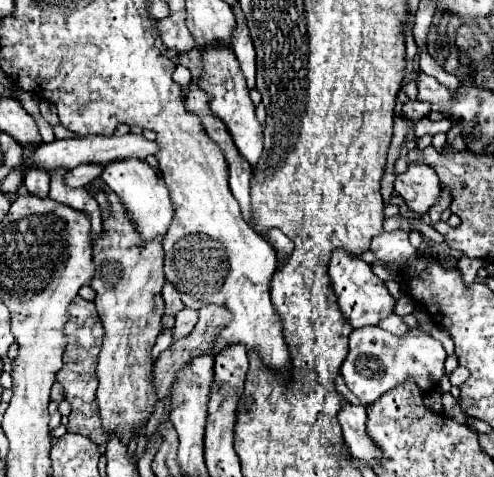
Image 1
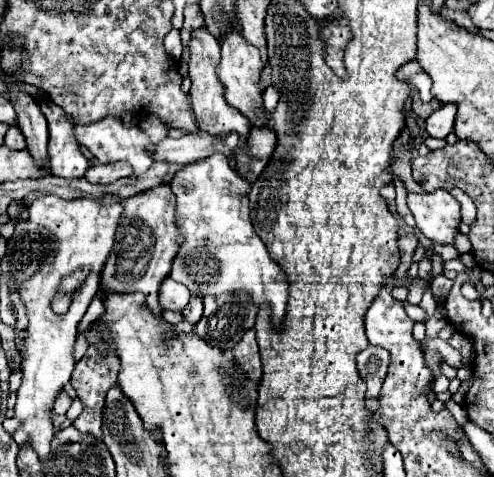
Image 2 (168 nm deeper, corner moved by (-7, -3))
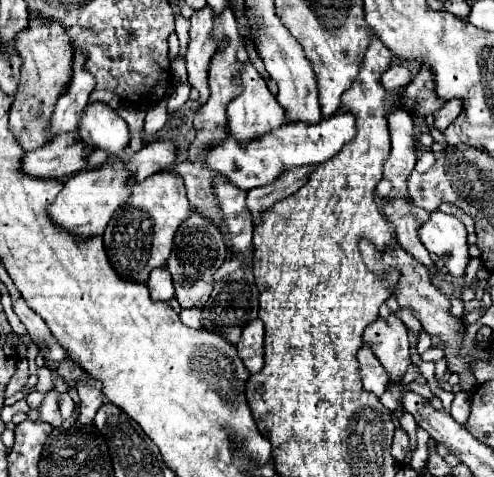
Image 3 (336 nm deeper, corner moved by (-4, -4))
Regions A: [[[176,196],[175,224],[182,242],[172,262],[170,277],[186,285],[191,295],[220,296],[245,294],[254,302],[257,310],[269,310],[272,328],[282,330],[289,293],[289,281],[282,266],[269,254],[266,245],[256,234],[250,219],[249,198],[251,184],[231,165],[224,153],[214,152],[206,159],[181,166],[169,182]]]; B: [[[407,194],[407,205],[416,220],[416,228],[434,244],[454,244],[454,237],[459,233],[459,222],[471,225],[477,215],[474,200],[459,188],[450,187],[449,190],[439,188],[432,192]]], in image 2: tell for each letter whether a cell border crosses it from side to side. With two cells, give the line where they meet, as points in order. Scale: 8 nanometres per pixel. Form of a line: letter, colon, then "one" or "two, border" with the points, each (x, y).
A: one
B: two, border (449, 190), (460, 206), (459, 215), (461, 220)

